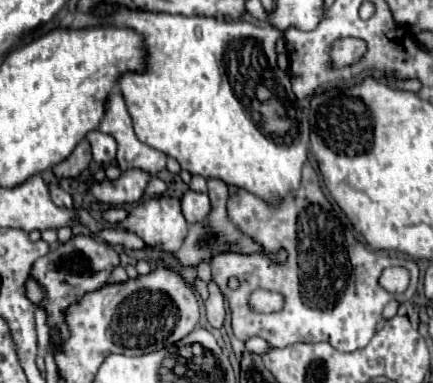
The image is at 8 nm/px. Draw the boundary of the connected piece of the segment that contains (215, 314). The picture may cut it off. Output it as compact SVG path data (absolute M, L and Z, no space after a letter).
M209 281L209 299L205 301L207 319L215 329L221 329L225 323L225 299L223 293L217 289L215 281Z

